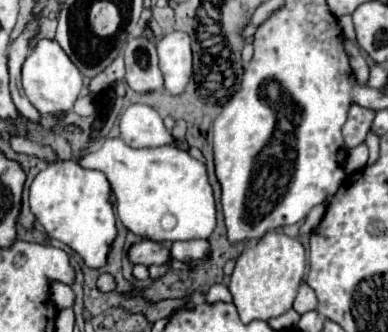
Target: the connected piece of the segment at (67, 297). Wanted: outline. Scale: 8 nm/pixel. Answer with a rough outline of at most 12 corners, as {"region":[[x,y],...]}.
{"region":[[54,282],[52,300],[62,308],[74,306],[74,292],[70,286]]}

